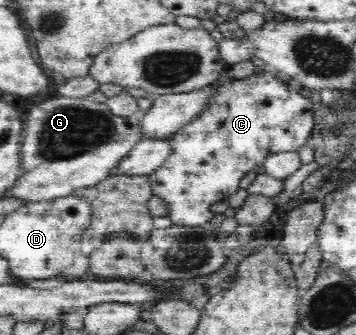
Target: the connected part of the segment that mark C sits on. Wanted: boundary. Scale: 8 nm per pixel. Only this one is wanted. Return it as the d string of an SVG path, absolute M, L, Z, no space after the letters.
M263 71L219 85L203 115L186 123L170 136L173 142L171 155L159 169L148 175L153 195L167 202L167 217L173 224L181 227L204 227L215 233L217 229L214 230L209 224L215 215L209 207L213 203L229 199L239 189L245 173L261 167L269 155L299 151L318 128L313 110L313 103L309 98L287 87L286 81L280 76L272 76Z

